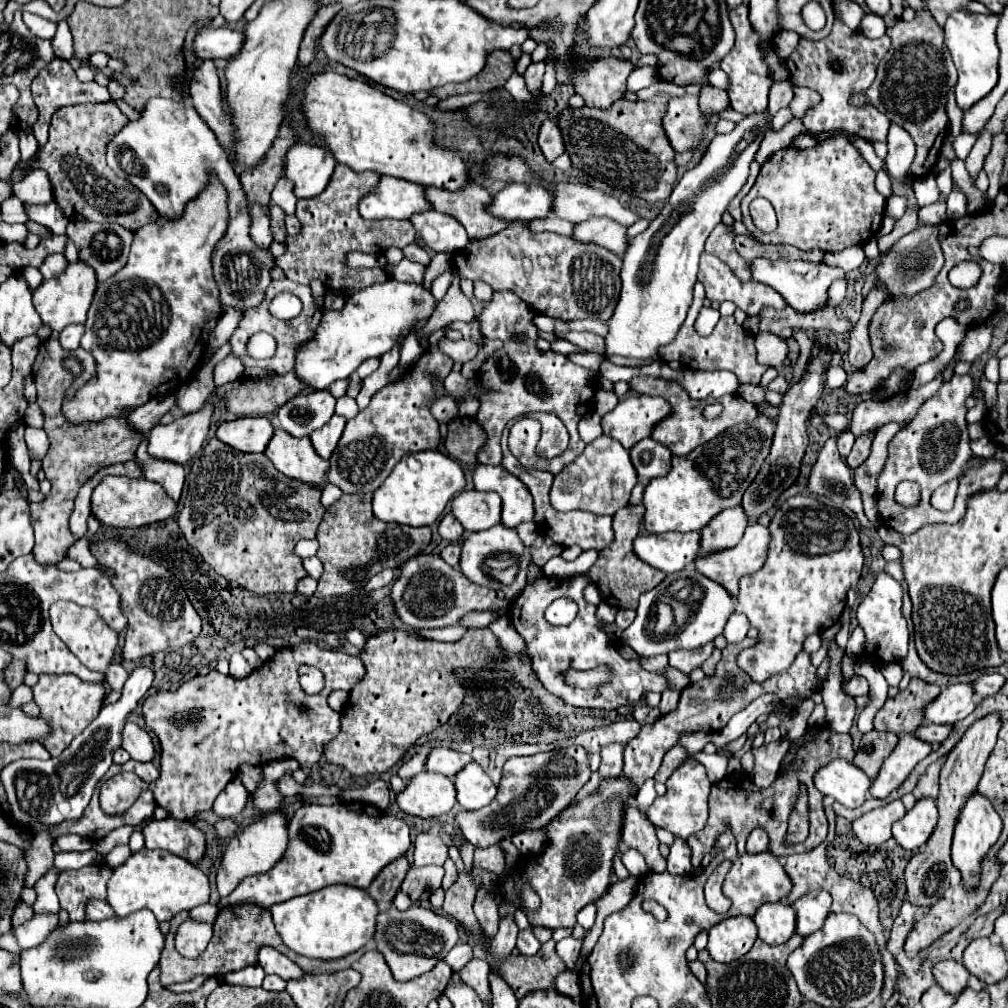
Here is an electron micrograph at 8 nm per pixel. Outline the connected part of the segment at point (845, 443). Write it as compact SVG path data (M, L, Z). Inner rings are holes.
M845 431L845 433L841 433L841 435L837 437L837 447L839 447L841 457L847 457L847 455L851 453L853 443L855 443L855 435L853 435L851 431Z

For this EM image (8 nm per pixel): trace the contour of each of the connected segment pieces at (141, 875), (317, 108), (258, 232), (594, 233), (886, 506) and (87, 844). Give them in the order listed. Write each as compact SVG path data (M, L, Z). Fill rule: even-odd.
M141 849L133 853L125 865L113 871L107 889L107 903L113 907L117 917L127 917L139 909L149 909L155 913L157 921L171 921L173 915L181 911L191 911L201 903L209 903L209 879L193 863L161 849Z
M333 71L313 75L307 83L303 111L311 131L325 141L339 163L355 173L375 171L447 191L459 191L473 181L457 149L449 149L437 141L431 117L389 97L363 79L349 79Z
M255 205L253 211L253 225L251 225L251 241L259 243L259 247L269 247L273 237L271 237L271 229L269 229L269 209L265 211L263 207Z
M591 219L585 223L579 223L575 227L573 239L579 243L597 243L617 255L623 255L627 249L627 241L625 241L625 227L611 221L611 219Z
M953 375L953 379L947 385L943 385L931 399L927 399L927 403L923 403L923 407L917 411L915 419L907 425L907 429L901 429L889 441L889 445L887 445L889 455L887 455L885 467L877 475L877 507L879 507L879 517L883 519L881 525L885 525L897 533L913 533L913 531L919 531L919 527L925 527L931 523L951 523L953 525L963 519L969 497L997 487L1001 475L1007 471L1007 465L1003 461L985 459L985 463L979 467L969 465L969 461L975 457L975 453L971 451L971 439L967 433L965 399L971 397L973 385L975 385L975 381L969 375ZM903 479L913 479L921 487L921 503L913 509L903 509L893 499L895 487ZM951 479L959 481L955 507L947 513L933 509L929 503L931 493Z
M61 835L57 837L57 841L53 843L53 853L61 853L61 851L89 851L93 845L87 837L81 835Z

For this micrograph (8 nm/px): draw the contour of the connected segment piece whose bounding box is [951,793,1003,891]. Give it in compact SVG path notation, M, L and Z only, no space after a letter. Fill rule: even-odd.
M973 793L971 799L967 799L967 803L965 803L961 815L959 815L959 821L957 821L957 827L955 827L955 837L953 837L953 853L951 853L953 865L961 873L961 881L963 881L967 891L977 889L981 863L983 863L987 851L997 843L1001 829L1003 829L1003 823L999 819L997 811L993 809L993 805L987 799L983 799L983 795Z

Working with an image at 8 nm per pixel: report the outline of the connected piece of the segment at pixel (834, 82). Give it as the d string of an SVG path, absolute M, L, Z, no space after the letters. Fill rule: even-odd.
M835 13L835 25L833 31L823 41L807 41L801 39L799 47L793 51L793 55L785 61L791 81L797 87L811 87L821 93L821 103L807 111L803 117L803 125L809 131L829 131L829 129L845 129L849 133L857 133L859 137L875 143L875 141L887 141L889 131L889 119L879 113L875 107L851 107L849 97L857 91L865 91L873 79L875 69L881 57L889 49L889 37L881 39L869 39L859 31L851 31L843 21L839 21L839 15Z

